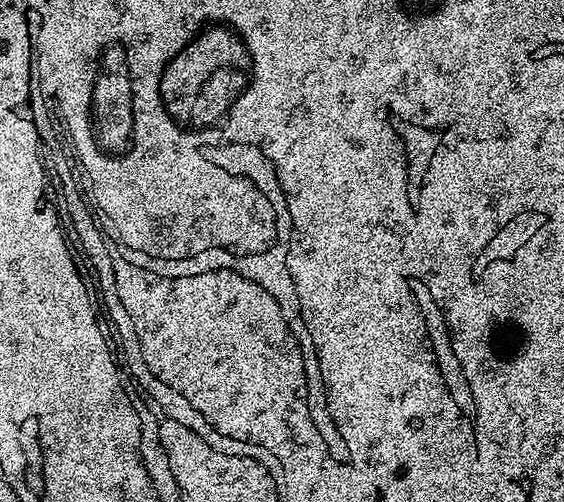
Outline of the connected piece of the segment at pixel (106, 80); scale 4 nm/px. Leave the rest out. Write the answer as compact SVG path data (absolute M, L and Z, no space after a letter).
M120 36L110 37L110 42L96 44L96 52L91 52L86 62L86 90L88 100L80 116L86 118L88 141L91 148L96 148L96 156L104 156L106 162L119 162L127 158L130 150L136 148L136 80L134 69L128 60L128 44L120 40Z

